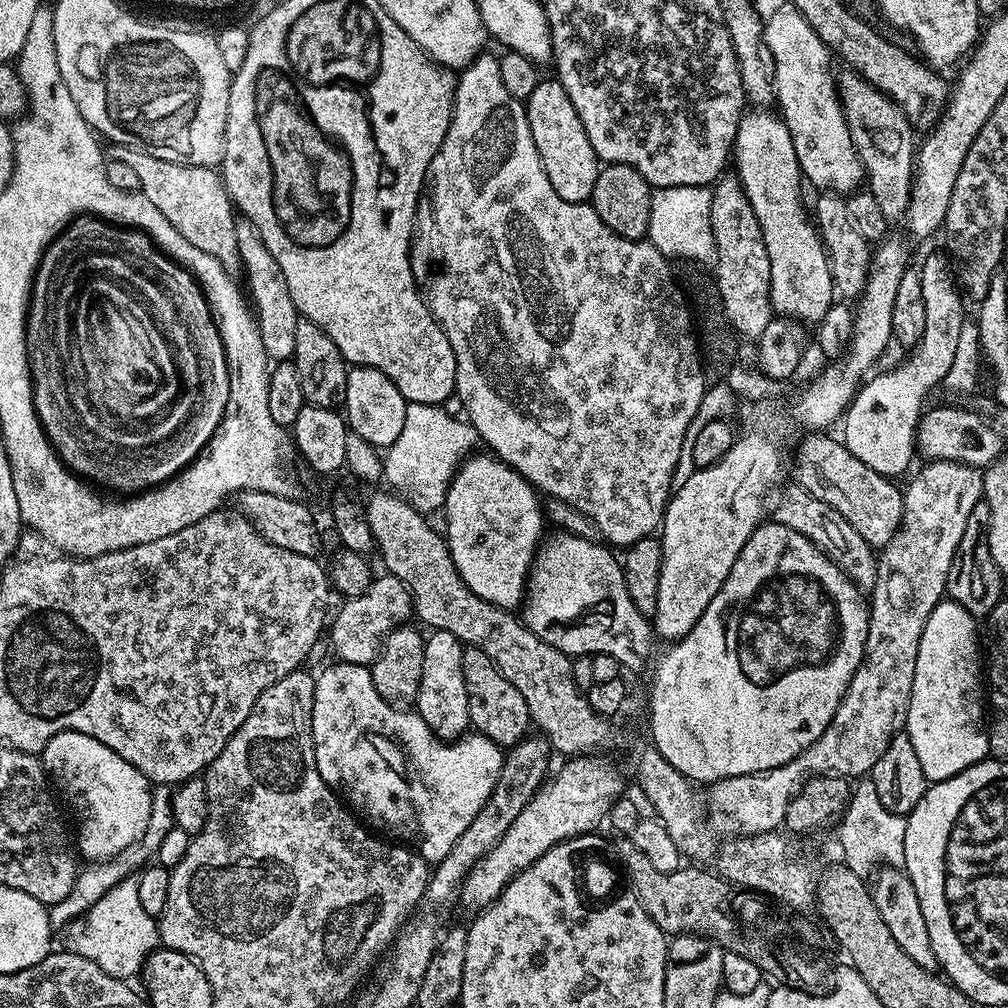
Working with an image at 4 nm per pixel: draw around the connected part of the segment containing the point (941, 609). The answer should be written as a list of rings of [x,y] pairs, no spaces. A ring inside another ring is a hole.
[[[945,598],[930,610],[930,618],[922,626],[906,734],[929,782],[954,778],[954,774],[989,755],[986,696],[982,691],[982,640],[976,637],[976,624],[977,617],[958,606],[958,602]]]

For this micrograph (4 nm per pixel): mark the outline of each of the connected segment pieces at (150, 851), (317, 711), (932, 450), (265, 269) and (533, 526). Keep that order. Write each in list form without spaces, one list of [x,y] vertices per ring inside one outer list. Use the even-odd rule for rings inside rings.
[[[157,784],[152,789],[150,818],[146,822],[146,830],[142,830],[142,838],[130,842],[130,846],[126,846],[126,850],[122,850],[122,854],[112,857],[111,860],[101,860],[93,863],[91,866],[88,866],[85,872],[83,869],[83,871],[77,875],[70,894],[66,894],[66,898],[62,898],[62,902],[53,904],[48,908],[48,918],[52,922],[53,929],[63,929],[65,925],[71,923],[72,920],[80,918],[83,913],[90,910],[111,887],[118,885],[123,880],[127,880],[128,876],[139,873],[141,869],[157,855],[162,840],[173,826],[172,792],[170,791],[169,785]]]
[[[332,662],[329,668],[324,668],[321,672],[318,672],[316,685],[314,686],[314,706],[312,707],[314,758],[318,762],[318,774],[322,774],[322,778],[329,786],[339,793],[377,833],[388,838],[395,838],[397,841],[411,846],[429,866],[434,866],[438,862],[442,862],[442,858],[446,858],[446,854],[450,854],[450,846],[454,846],[454,842],[458,842],[462,830],[466,830],[466,826],[470,826],[470,822],[474,822],[478,810],[482,810],[482,806],[486,806],[486,798],[490,798],[498,774],[504,765],[505,753],[500,745],[479,734],[465,734],[460,739],[451,742],[439,740],[430,730],[430,726],[426,726],[426,722],[422,722],[422,718],[416,711],[408,709],[407,712],[404,708],[407,707],[397,706],[395,703],[383,700],[378,694],[378,690],[374,690],[371,667],[362,664]]]
[[[931,408],[921,415],[916,428],[915,451],[924,455],[925,461],[949,460],[983,470],[1005,455],[1006,441],[999,436],[994,424],[984,421],[978,413],[968,408]]]
[[[237,219],[236,237],[242,273],[244,272],[245,278],[248,279],[246,290],[254,307],[258,334],[262,334],[262,346],[266,346],[269,361],[292,360],[294,333],[302,317],[294,306],[294,298],[290,298],[290,289],[286,286],[286,274],[282,274],[278,262],[274,262],[274,254],[266,250],[266,242],[262,242],[258,230],[249,220]]]
[[[491,454],[478,455],[468,456],[449,482],[442,509],[443,531],[454,566],[468,589],[494,606],[516,610],[521,607],[528,586],[528,573],[532,571],[532,562],[545,535],[546,513],[537,489],[521,472],[515,472],[509,464]]]

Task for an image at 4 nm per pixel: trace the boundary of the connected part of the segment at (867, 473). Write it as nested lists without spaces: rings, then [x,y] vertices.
[[[816,430],[800,444],[800,478],[798,484],[815,498],[832,506],[847,522],[862,534],[873,550],[883,550],[900,529],[904,513],[904,494],[895,488],[889,477],[876,473],[854,456],[844,444],[832,434]]]

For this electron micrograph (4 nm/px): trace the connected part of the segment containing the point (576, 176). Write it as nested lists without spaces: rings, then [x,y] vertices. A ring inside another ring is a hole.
[[[544,78],[538,86],[534,86],[534,94],[530,94],[526,107],[534,146],[542,158],[542,166],[546,166],[546,178],[550,178],[550,186],[554,186],[558,198],[575,204],[591,201],[602,162],[596,157],[594,146],[590,146],[590,138],[586,138],[586,126],[582,126],[582,118],[578,118],[578,110],[574,110],[570,94],[566,94],[559,80]]]

